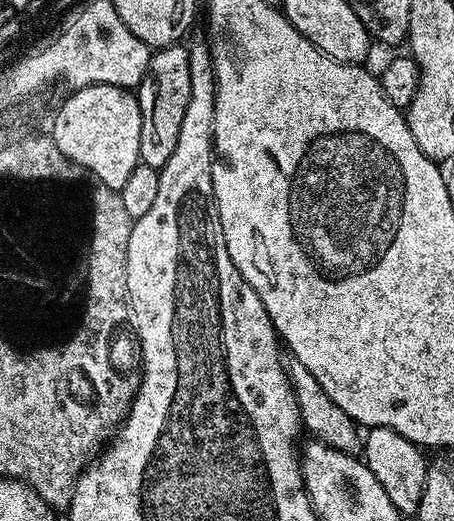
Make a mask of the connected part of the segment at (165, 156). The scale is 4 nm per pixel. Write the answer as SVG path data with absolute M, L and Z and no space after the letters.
M183 43L171 44L153 51L148 72L142 78L134 95L140 107L140 163L161 169L170 162L174 146L178 146L178 130L182 130L182 118L186 118L186 106L190 106L190 58Z

